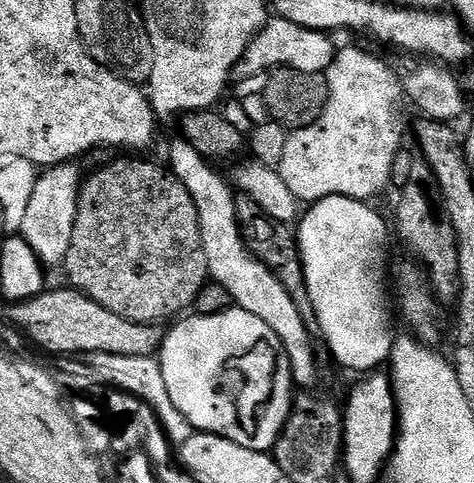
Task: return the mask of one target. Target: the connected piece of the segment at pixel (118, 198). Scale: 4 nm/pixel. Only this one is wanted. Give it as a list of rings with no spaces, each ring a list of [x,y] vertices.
[[[143,157],[131,158],[135,159],[115,159],[112,163],[105,164],[100,171],[93,172],[88,179],[86,176],[82,180],[79,189],[79,208],[73,225],[73,241],[69,245],[65,270],[67,270],[68,277],[71,278],[70,286],[74,290],[81,292],[82,295],[87,295],[93,301],[97,301],[97,305],[101,305],[111,315],[117,316],[118,319],[128,319],[130,323],[158,324],[163,321],[159,319],[167,319],[170,315],[182,316],[186,312],[183,310],[186,307],[188,310],[194,304],[197,293],[201,293],[203,286],[209,282],[207,258],[201,241],[201,225],[197,217],[197,205],[193,205],[193,197],[189,193],[189,189],[185,189],[185,185],[181,185],[175,172],[164,164],[163,168],[159,163],[146,163]]]

